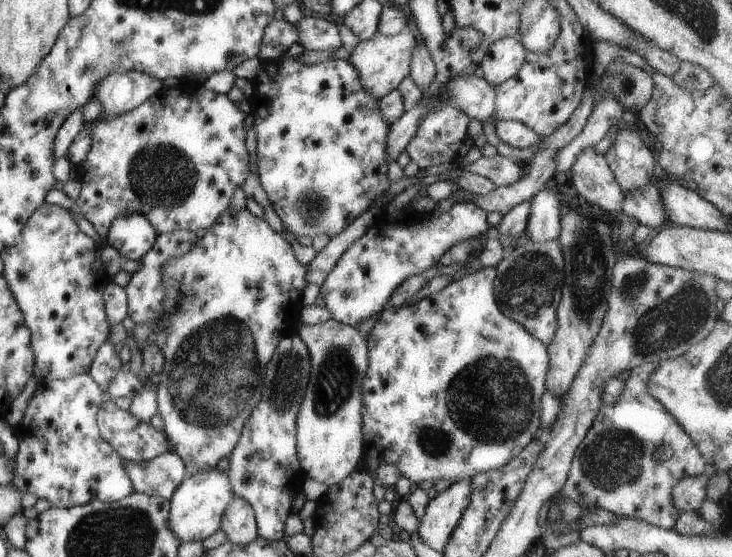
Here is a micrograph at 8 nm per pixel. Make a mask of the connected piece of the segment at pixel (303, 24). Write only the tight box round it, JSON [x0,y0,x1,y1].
[294,16,341,50]

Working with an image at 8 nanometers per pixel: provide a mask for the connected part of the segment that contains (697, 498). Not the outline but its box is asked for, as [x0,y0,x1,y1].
[671,472,709,513]

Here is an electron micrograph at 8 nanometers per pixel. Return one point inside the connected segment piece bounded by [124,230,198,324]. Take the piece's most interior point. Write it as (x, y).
(144, 291)

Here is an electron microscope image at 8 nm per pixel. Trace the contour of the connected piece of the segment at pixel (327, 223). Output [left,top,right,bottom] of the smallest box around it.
[248,51,390,240]

